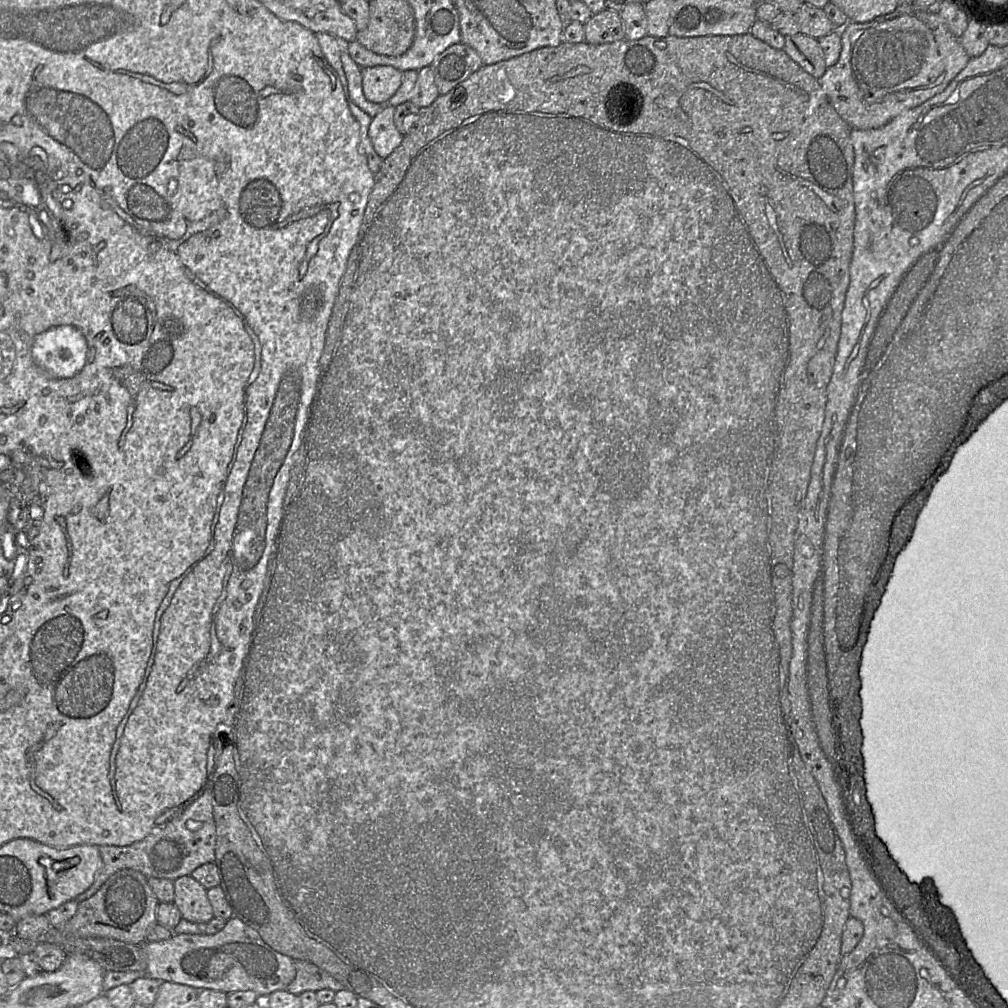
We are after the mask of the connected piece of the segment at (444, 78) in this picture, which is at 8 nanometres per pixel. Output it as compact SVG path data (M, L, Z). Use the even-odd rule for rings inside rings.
M464 43L454 44L431 64L440 95L447 94L483 65L477 52Z

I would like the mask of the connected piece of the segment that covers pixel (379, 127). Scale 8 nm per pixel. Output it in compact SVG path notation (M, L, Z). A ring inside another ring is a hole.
M385 104L383 109L372 118L369 137L376 153L387 158L402 142L403 135L394 124L395 107Z

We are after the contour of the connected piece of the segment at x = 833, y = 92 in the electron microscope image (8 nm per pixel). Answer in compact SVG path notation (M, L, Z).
M916 10L916 13L906 13L881 23L848 22L837 29L840 29L842 43L839 59L833 66L827 67L819 81L830 104L852 129L880 128L905 111L923 104L942 92L971 58L960 39L952 34L937 13Z

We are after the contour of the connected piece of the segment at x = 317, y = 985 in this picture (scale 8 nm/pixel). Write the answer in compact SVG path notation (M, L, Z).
M294 960L294 967L295 978L286 988L292 994L299 995L304 991L316 992L321 989L330 989L334 992L346 989L327 972L310 962Z

